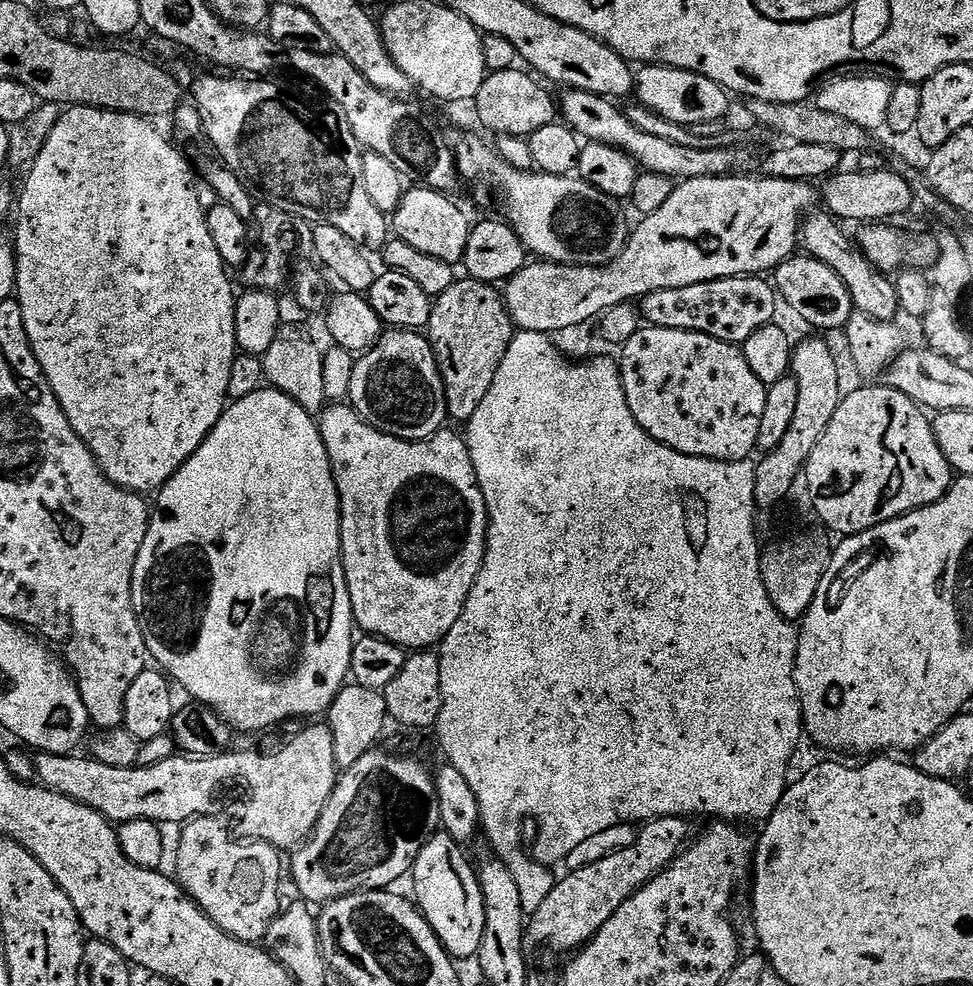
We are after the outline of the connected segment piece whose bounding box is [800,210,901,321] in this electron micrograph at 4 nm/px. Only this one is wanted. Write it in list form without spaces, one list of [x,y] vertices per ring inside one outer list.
[[[827,210],[809,212],[805,216],[800,230],[803,251],[826,266],[830,266],[830,270],[834,270],[834,274],[838,274],[838,278],[842,278],[842,282],[846,282],[846,290],[850,290],[852,307],[855,311],[862,312],[874,319],[895,321],[896,314],[898,315],[901,309],[899,292],[893,277],[877,270],[864,257],[864,253],[860,251],[859,247],[854,246],[853,237],[851,240],[840,228],[843,228],[841,221],[837,220],[831,212]]]

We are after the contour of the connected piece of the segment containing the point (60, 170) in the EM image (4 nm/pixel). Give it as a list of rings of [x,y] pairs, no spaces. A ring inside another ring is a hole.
[[[72,106],[72,107],[69,107],[69,108],[68,108],[68,109],[67,109],[67,111],[65,111],[65,114],[64,114],[64,116],[63,116],[63,118],[61,118],[61,120],[60,120],[60,121],[59,121],[59,122],[58,122],[58,126],[54,126],[54,130],[50,130],[50,138],[46,138],[46,146],[42,146],[42,154],[38,154],[38,162],[34,162],[34,166],[33,166],[33,167],[32,167],[32,168],[30,168],[30,169],[28,169],[28,171],[27,171],[27,173],[26,173],[26,175],[25,175],[25,176],[24,176],[24,177],[23,177],[23,180],[24,180],[24,179],[25,179],[25,180],[24,180],[24,189],[22,189],[22,190],[21,190],[21,189],[19,189],[19,192],[18,192],[18,212],[19,212],[19,208],[20,208],[20,217],[18,217],[18,218],[17,218],[17,220],[16,220],[16,236],[15,236],[15,235],[14,235],[14,247],[15,247],[15,249],[16,249],[16,290],[15,290],[15,293],[14,293],[14,296],[15,296],[15,299],[16,299],[16,300],[17,300],[17,301],[18,301],[18,303],[19,303],[19,306],[20,306],[20,309],[21,309],[21,310],[22,310],[22,322],[23,322],[23,323],[24,323],[24,325],[25,325],[25,326],[26,326],[26,334],[27,334],[27,335],[28,335],[28,341],[29,341],[29,342],[30,342],[30,346],[31,346],[31,347],[32,347],[32,349],[33,349],[33,350],[34,350],[34,354],[35,354],[35,355],[36,355],[36,357],[37,357],[37,358],[38,358],[38,362],[39,362],[39,363],[40,363],[40,365],[41,365],[41,366],[42,366],[42,370],[43,370],[43,371],[44,371],[44,373],[45,373],[45,374],[46,374],[46,378],[47,378],[47,379],[48,379],[48,384],[49,384],[49,386],[50,386],[50,387],[52,387],[52,389],[53,389],[53,390],[54,390],[54,394],[55,394],[55,395],[56,395],[56,397],[57,397],[57,398],[58,398],[58,402],[59,402],[59,403],[60,403],[60,404],[61,404],[61,408],[62,408],[62,410],[63,410],[63,411],[64,411],[64,412],[65,412],[65,414],[66,414],[66,418],[67,418],[67,419],[68,419],[68,424],[69,424],[69,426],[71,426],[71,428],[72,428],[72,429],[73,429],[73,430],[75,430],[75,432],[77,432],[77,434],[79,434],[79,436],[80,436],[80,440],[81,440],[81,442],[82,442],[82,443],[84,443],[84,445],[86,445],[86,446],[87,446],[87,447],[88,447],[88,449],[90,449],[90,451],[92,451],[92,453],[93,453],[93,454],[94,454],[94,458],[95,458],[95,459],[96,459],[96,461],[98,461],[98,463],[100,463],[100,469],[102,469],[102,470],[103,470],[103,471],[104,471],[104,473],[105,473],[105,474],[107,474],[107,476],[108,476],[108,478],[109,478],[109,480],[112,480],[112,481],[113,481],[113,482],[115,482],[115,484],[117,484],[117,485],[118,485],[118,487],[119,487],[119,488],[127,488],[127,489],[128,489],[128,491],[130,491],[130,492],[138,492],[138,493],[141,493],[141,494],[152,494],[152,493],[155,493],[155,492],[156,492],[156,491],[157,491],[157,490],[159,490],[159,488],[160,488],[160,487],[162,487],[162,486],[163,486],[163,484],[164,484],[164,483],[165,483],[165,482],[167,482],[167,480],[168,480],[168,479],[169,479],[169,478],[171,478],[171,477],[172,477],[172,475],[174,475],[174,473],[176,473],[176,471],[177,471],[177,470],[178,470],[178,469],[180,469],[180,468],[181,468],[181,466],[183,466],[183,465],[184,465],[184,463],[185,463],[185,462],[187,462],[187,461],[188,461],[188,459],[189,459],[189,458],[190,458],[190,457],[192,457],[192,455],[193,455],[193,454],[194,454],[194,450],[198,450],[198,446],[202,446],[202,442],[203,442],[203,441],[204,441],[204,439],[205,439],[205,438],[207,438],[207,436],[208,436],[208,435],[209,435],[209,434],[210,434],[210,430],[214,430],[214,426],[215,426],[215,425],[216,425],[216,423],[218,423],[218,422],[219,422],[219,420],[220,420],[220,419],[221,419],[221,418],[222,418],[222,414],[223,414],[223,413],[224,413],[224,409],[225,409],[225,408],[227,408],[227,407],[228,407],[228,405],[229,405],[229,403],[230,403],[230,401],[229,401],[229,399],[228,399],[228,391],[229,391],[229,390],[230,390],[230,370],[231,370],[231,368],[232,368],[232,367],[234,367],[234,362],[235,362],[235,361],[236,361],[236,358],[237,358],[237,355],[238,355],[238,349],[237,349],[237,347],[236,347],[236,335],[235,335],[235,334],[234,334],[234,310],[235,310],[235,309],[236,309],[236,298],[237,298],[237,295],[238,295],[238,292],[237,292],[237,289],[235,289],[235,290],[234,290],[234,289],[232,289],[232,280],[231,280],[231,278],[230,278],[230,277],[228,277],[228,275],[230,275],[230,272],[229,272],[229,269],[228,269],[228,268],[227,268],[227,267],[226,267],[226,265],[225,265],[225,262],[224,262],[224,259],[223,259],[223,258],[222,258],[222,254],[218,254],[218,246],[214,246],[214,238],[210,238],[210,230],[209,230],[209,229],[208,229],[208,218],[207,218],[207,215],[206,215],[206,204],[203,204],[203,202],[202,202],[202,201],[200,201],[200,196],[199,196],[199,194],[198,194],[198,193],[196,193],[196,180],[197,180],[197,184],[198,184],[198,176],[197,176],[197,173],[196,173],[196,176],[195,176],[195,174],[194,174],[194,173],[192,173],[192,168],[191,168],[191,166],[190,166],[190,165],[188,165],[188,160],[187,160],[187,158],[186,158],[186,157],[184,157],[184,156],[183,156],[183,154],[182,154],[182,153],[180,153],[180,152],[179,152],[179,150],[178,150],[178,149],[176,149],[176,148],[175,148],[175,146],[174,146],[174,145],[172,145],[172,144],[171,144],[171,142],[170,142],[170,141],[168,141],[168,140],[167,140],[167,138],[166,138],[166,137],[164,137],[164,136],[163,136],[163,134],[162,134],[162,133],[160,133],[160,132],[159,132],[159,130],[158,130],[158,129],[156,129],[156,128],[155,128],[155,126],[154,126],[154,125],[152,125],[152,124],[155,124],[155,123],[153,123],[153,121],[152,121],[152,120],[151,120],[151,119],[148,119],[148,118],[145,118],[145,117],[143,117],[143,116],[132,116],[132,115],[130,115],[130,114],[129,114],[129,113],[128,113],[128,112],[109,112],[109,111],[108,111],[108,109],[106,109],[106,108],[89,108],[89,107],[87,107],[87,106]]]

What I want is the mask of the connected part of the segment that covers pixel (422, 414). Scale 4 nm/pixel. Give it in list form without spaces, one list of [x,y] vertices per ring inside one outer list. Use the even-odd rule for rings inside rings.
[[[416,330],[385,331],[380,341],[357,359],[354,378],[350,378],[348,400],[365,422],[381,432],[403,440],[429,440],[435,432],[445,427],[444,420],[449,419],[447,394],[444,392],[444,382],[435,358],[435,350],[427,335]]]

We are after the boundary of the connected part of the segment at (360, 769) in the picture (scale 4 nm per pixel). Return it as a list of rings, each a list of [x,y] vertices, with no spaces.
[[[373,750],[358,759],[354,766],[343,769],[339,773],[334,790],[330,794],[330,798],[326,802],[326,806],[322,810],[322,814],[318,818],[318,822],[314,826],[311,836],[291,853],[292,856],[292,880],[296,883],[296,888],[301,892],[303,899],[312,906],[323,906],[329,900],[337,900],[340,896],[348,896],[351,892],[363,892],[365,890],[388,890],[400,879],[407,877],[411,873],[412,868],[416,865],[418,854],[426,846],[426,842],[430,837],[436,835],[441,827],[439,816],[439,798],[436,793],[436,782],[434,779],[433,769],[428,769],[420,760],[415,760],[412,756],[395,756],[392,752],[380,752]]]

